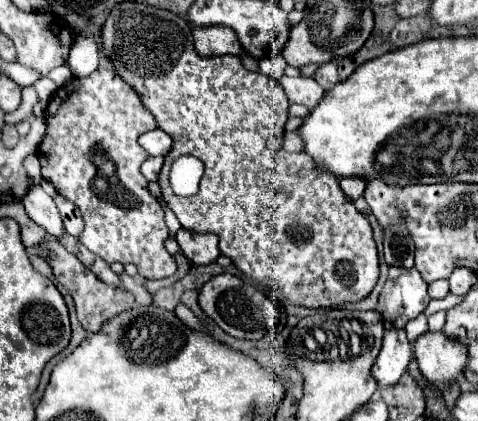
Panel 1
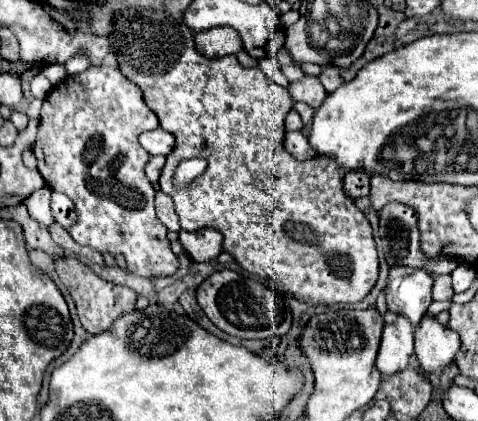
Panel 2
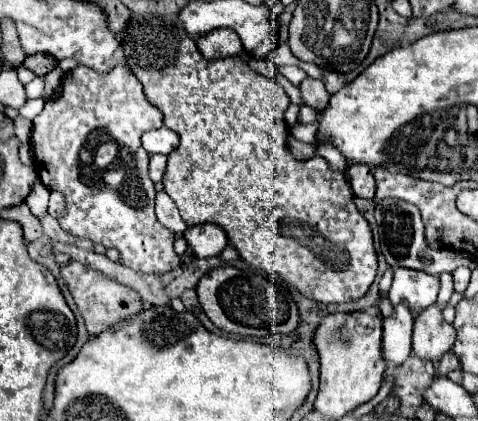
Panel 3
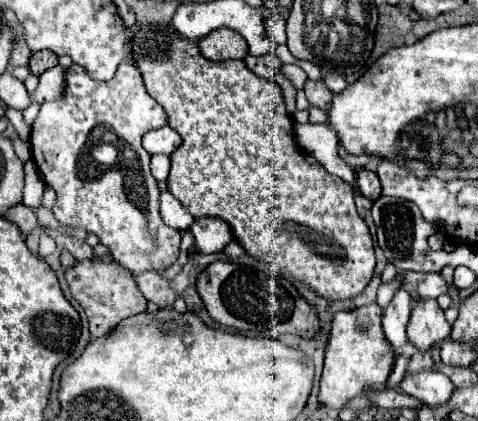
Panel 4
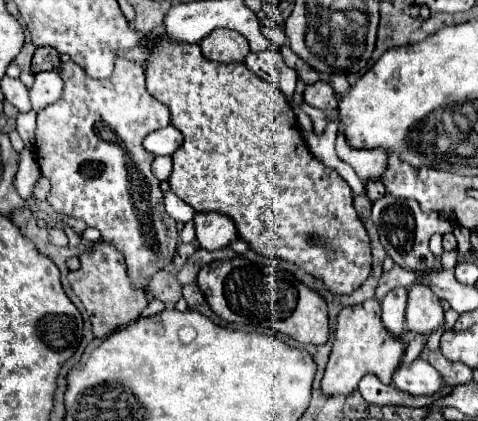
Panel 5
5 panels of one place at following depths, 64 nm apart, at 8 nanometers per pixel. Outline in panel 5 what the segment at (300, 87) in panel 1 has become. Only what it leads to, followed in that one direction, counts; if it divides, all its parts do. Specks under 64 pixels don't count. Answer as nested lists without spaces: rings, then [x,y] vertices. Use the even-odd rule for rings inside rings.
[[[322,80],[306,86],[304,102],[314,106],[314,108],[320,108],[324,112],[334,112],[338,108],[338,96],[336,96],[334,88],[328,82],[322,82]]]

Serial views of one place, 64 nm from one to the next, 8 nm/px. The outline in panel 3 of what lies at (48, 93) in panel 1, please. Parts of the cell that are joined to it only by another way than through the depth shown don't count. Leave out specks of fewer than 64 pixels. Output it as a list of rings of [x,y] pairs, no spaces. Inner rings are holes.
[[[36,76],[25,86],[26,95],[33,95],[33,99],[41,98],[44,91],[44,77]]]

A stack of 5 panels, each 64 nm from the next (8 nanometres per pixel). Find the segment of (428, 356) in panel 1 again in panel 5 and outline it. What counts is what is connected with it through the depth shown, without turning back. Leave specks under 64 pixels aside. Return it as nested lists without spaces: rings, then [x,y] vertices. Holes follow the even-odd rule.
[[[412,284],[408,288],[408,306],[406,306],[406,330],[412,334],[432,334],[438,326],[444,324],[444,310],[440,298],[424,284]]]

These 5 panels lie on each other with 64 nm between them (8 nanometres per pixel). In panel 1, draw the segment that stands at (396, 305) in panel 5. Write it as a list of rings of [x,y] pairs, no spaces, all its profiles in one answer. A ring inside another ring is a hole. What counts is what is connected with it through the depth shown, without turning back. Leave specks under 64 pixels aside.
[[[388,326],[384,334],[382,350],[372,366],[372,374],[376,376],[378,386],[386,388],[396,384],[396,380],[400,380],[400,376],[406,372],[412,358],[414,358],[412,344],[406,338],[406,330]]]

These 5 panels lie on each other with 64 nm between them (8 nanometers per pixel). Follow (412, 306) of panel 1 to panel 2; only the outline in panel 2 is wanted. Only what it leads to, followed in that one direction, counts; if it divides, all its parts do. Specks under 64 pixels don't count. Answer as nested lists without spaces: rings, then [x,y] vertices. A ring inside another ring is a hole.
[[[392,266],[386,286],[386,304],[394,314],[404,314],[416,326],[432,304],[434,278],[418,268]]]

